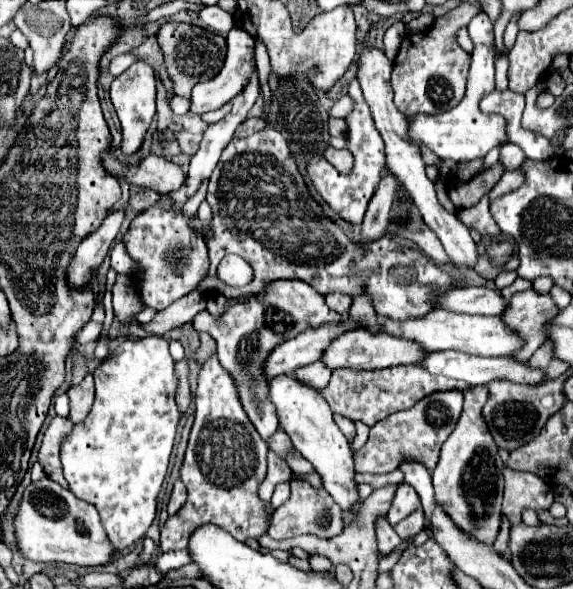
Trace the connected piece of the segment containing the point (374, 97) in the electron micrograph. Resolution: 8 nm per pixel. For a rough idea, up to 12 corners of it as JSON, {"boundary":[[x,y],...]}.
{"boundary":[[363,48],[357,78],[399,178],[457,274],[477,262],[469,228],[425,176],[393,104],[391,60]]}

